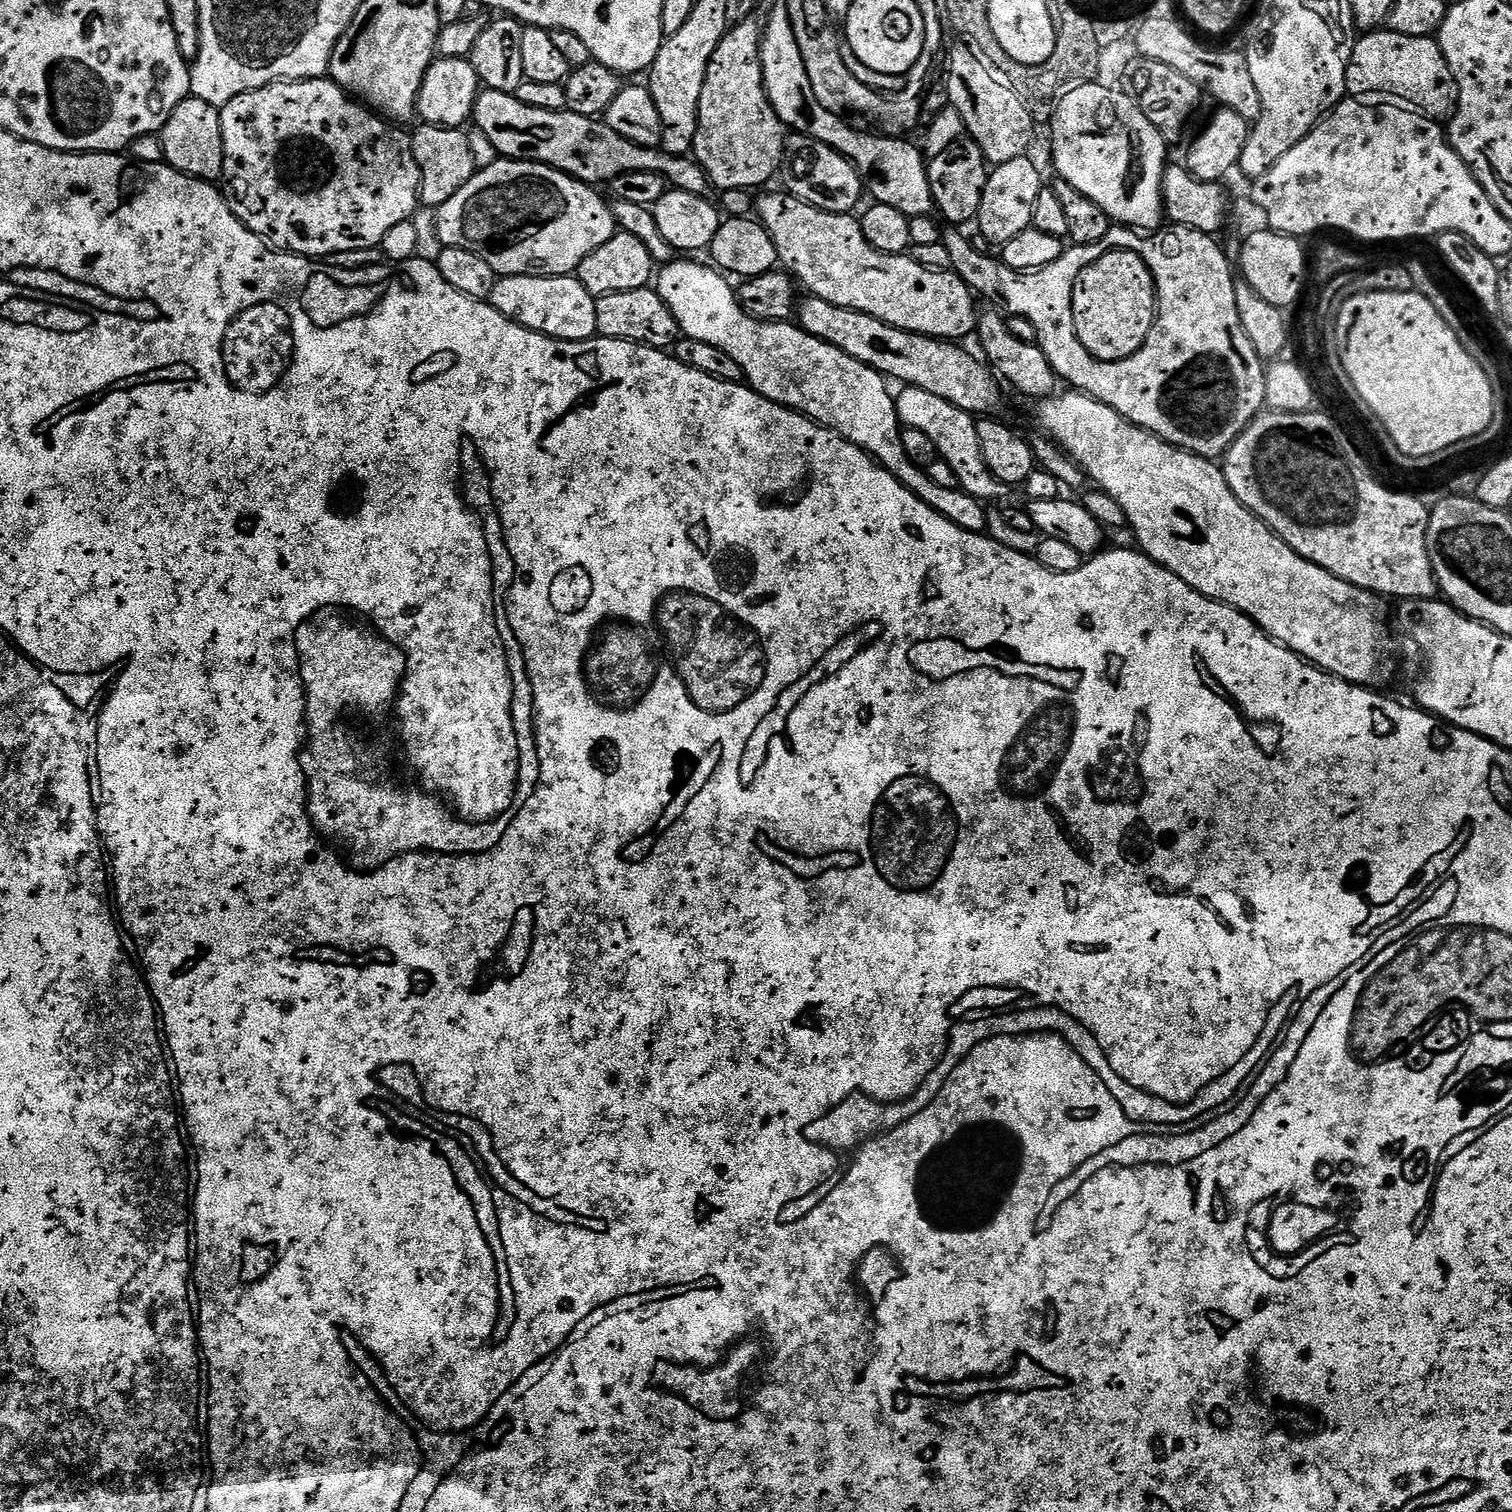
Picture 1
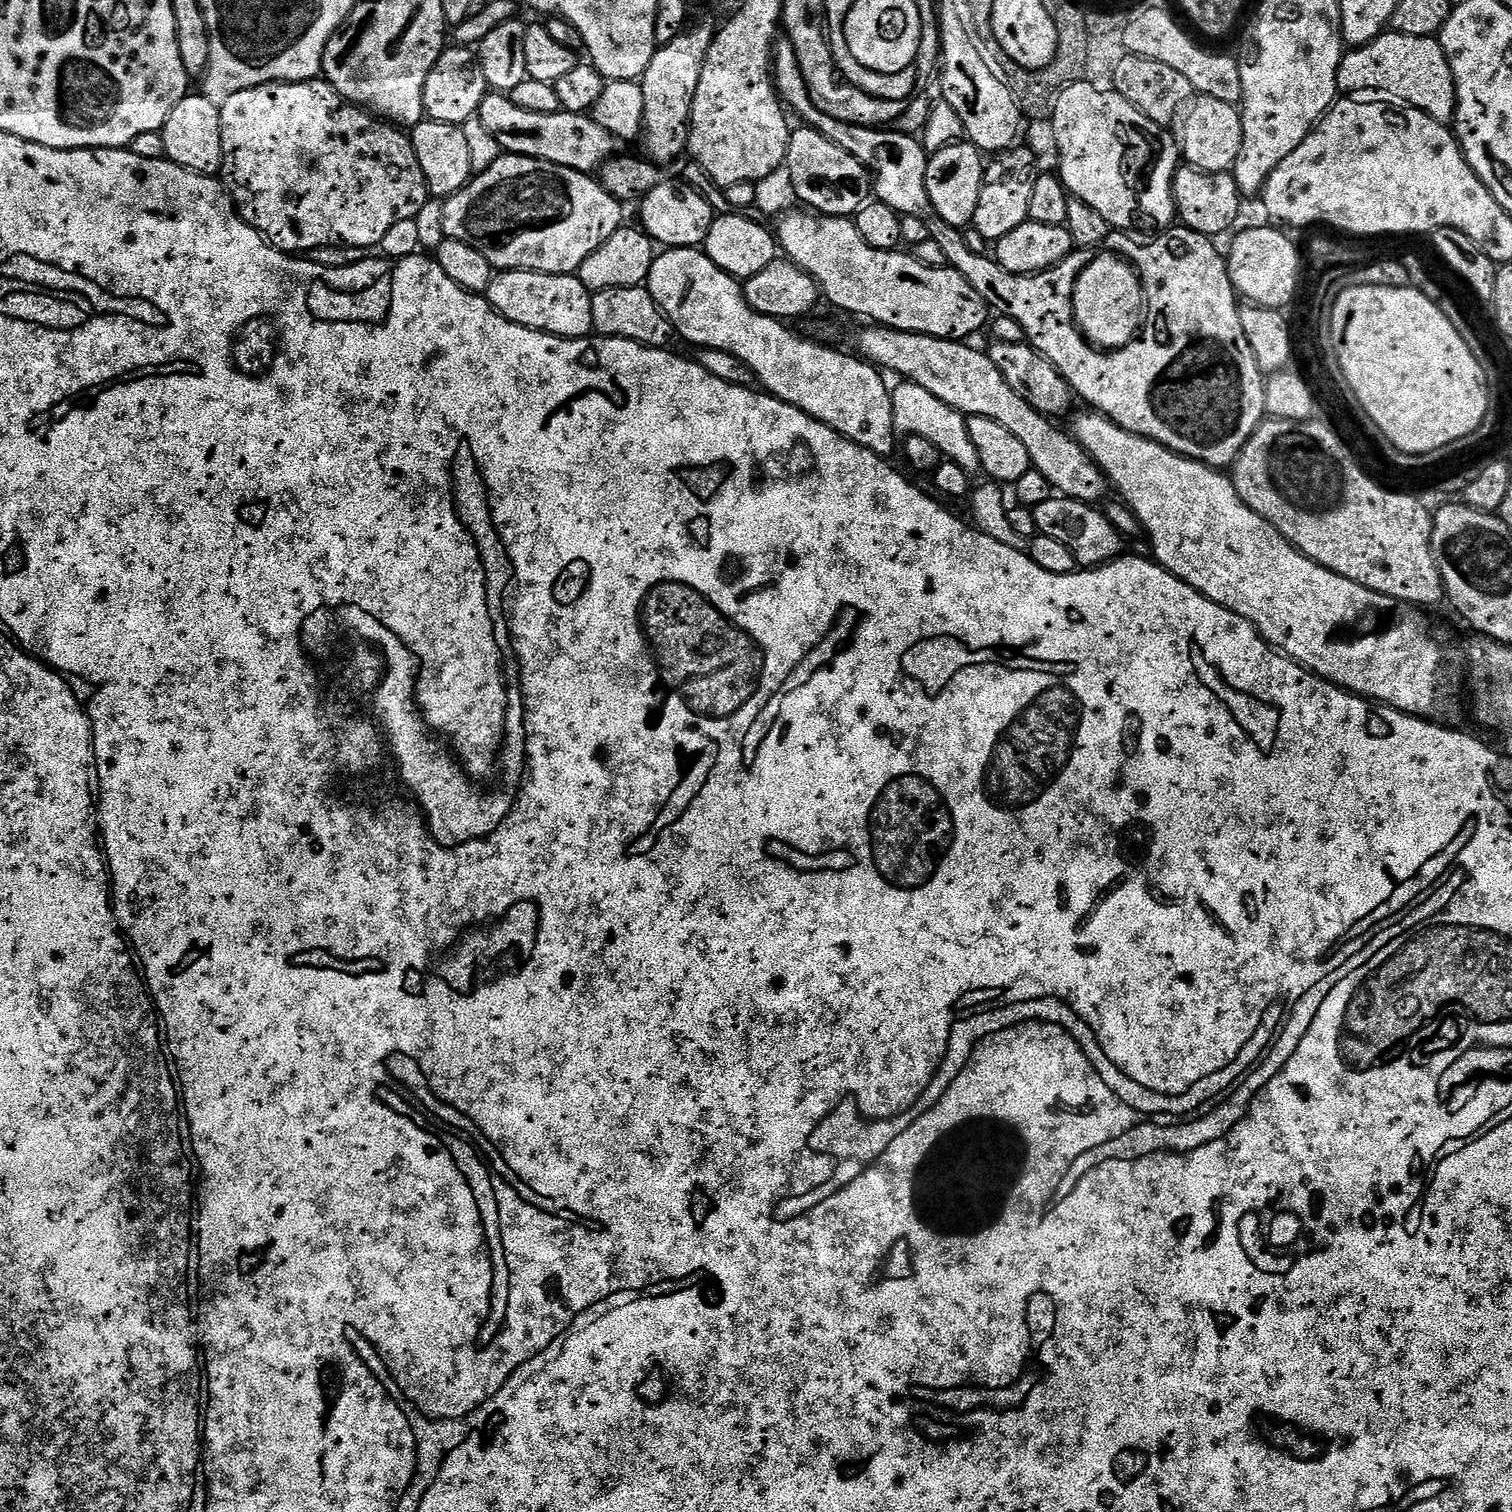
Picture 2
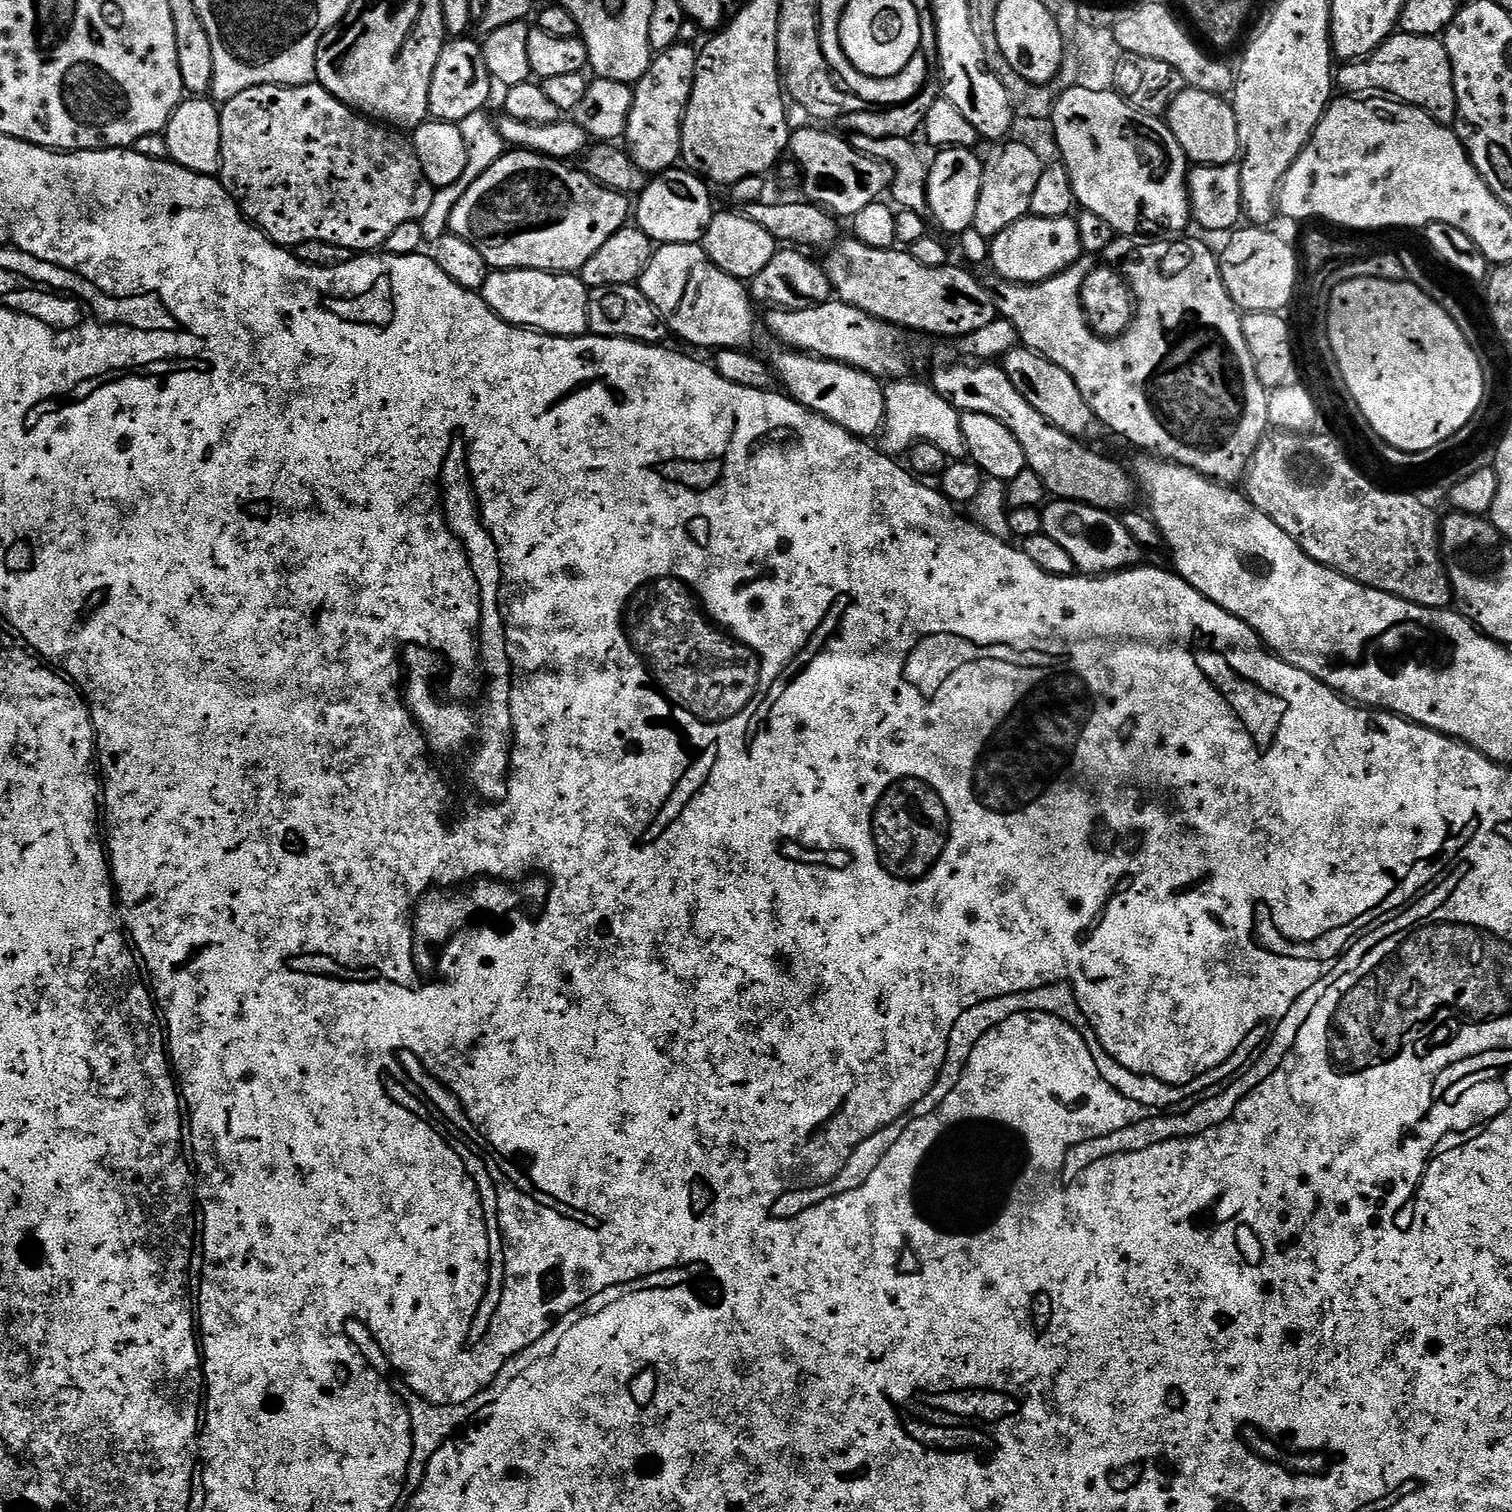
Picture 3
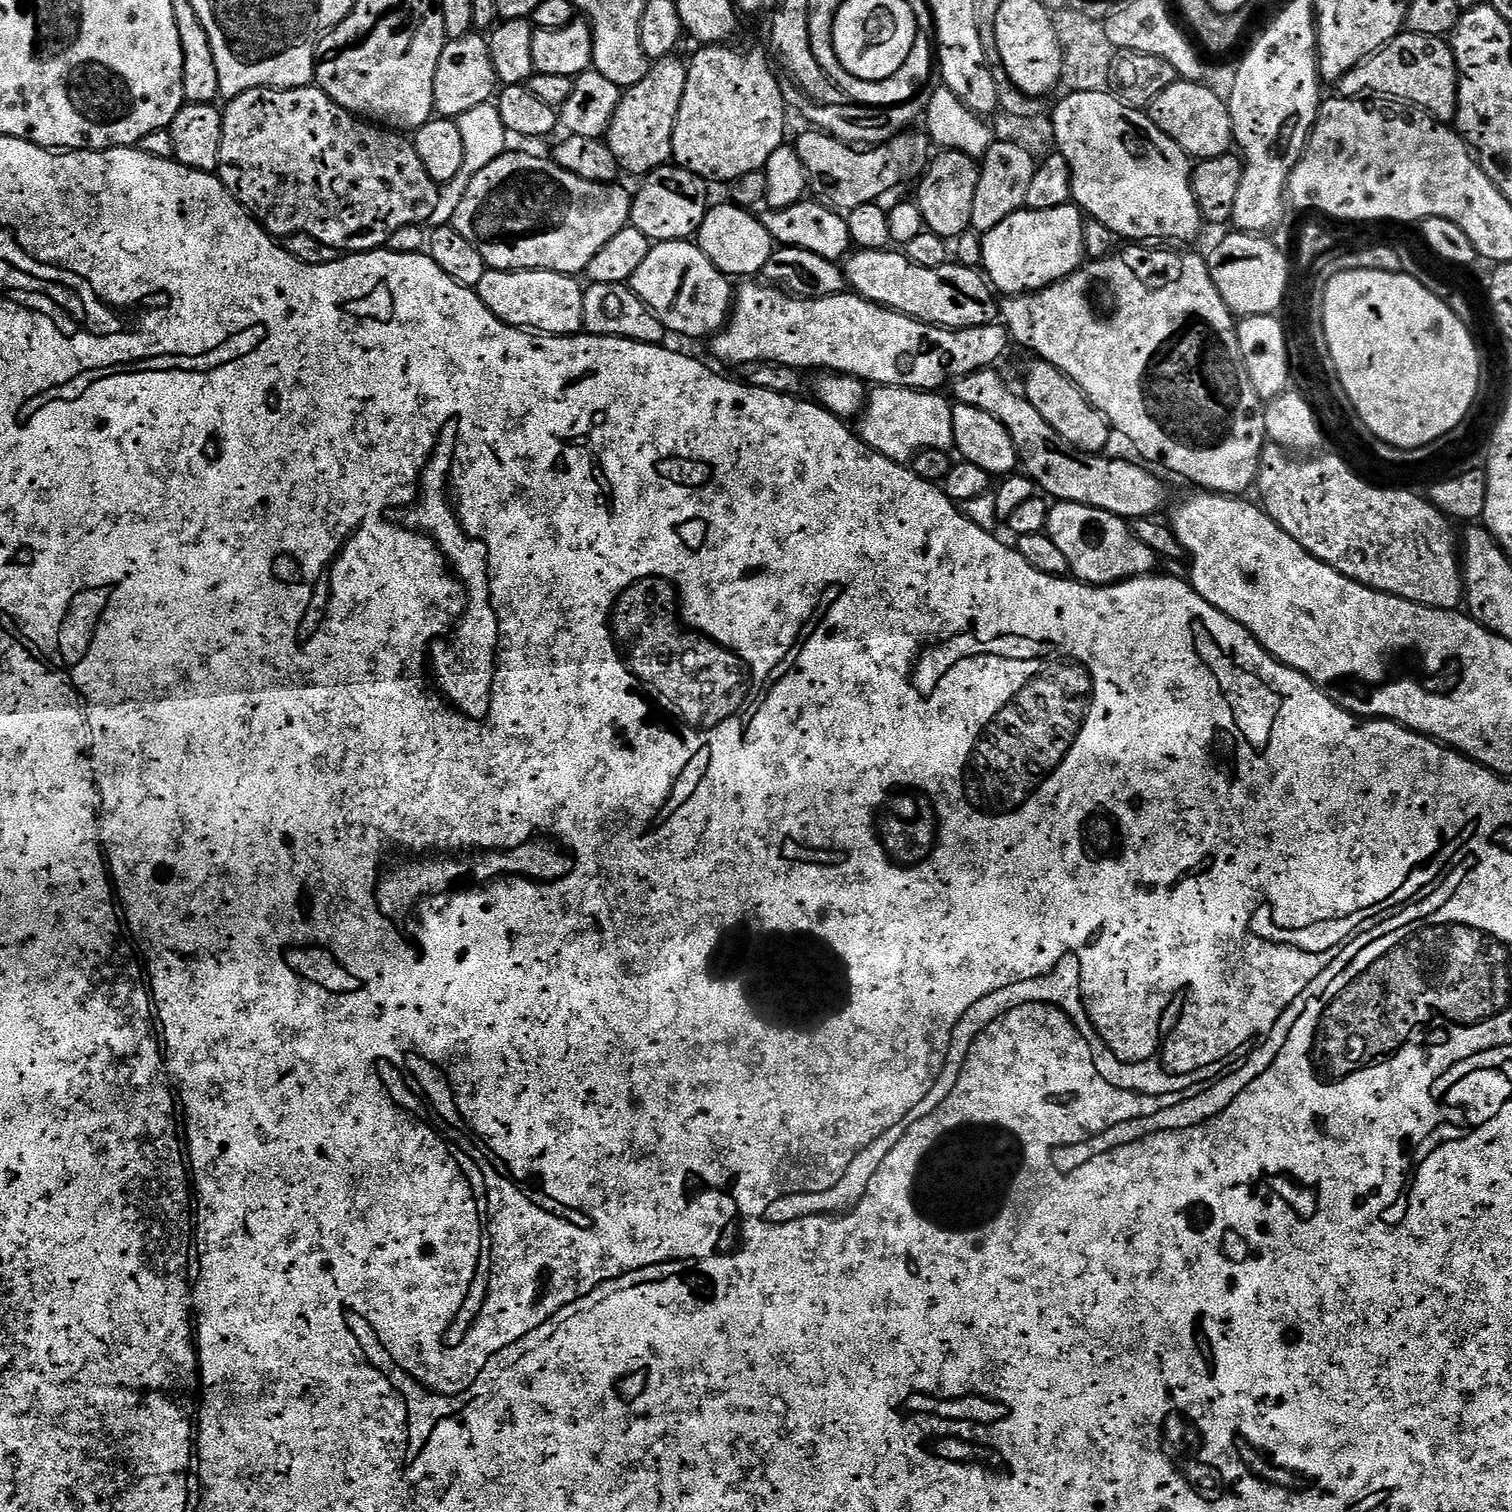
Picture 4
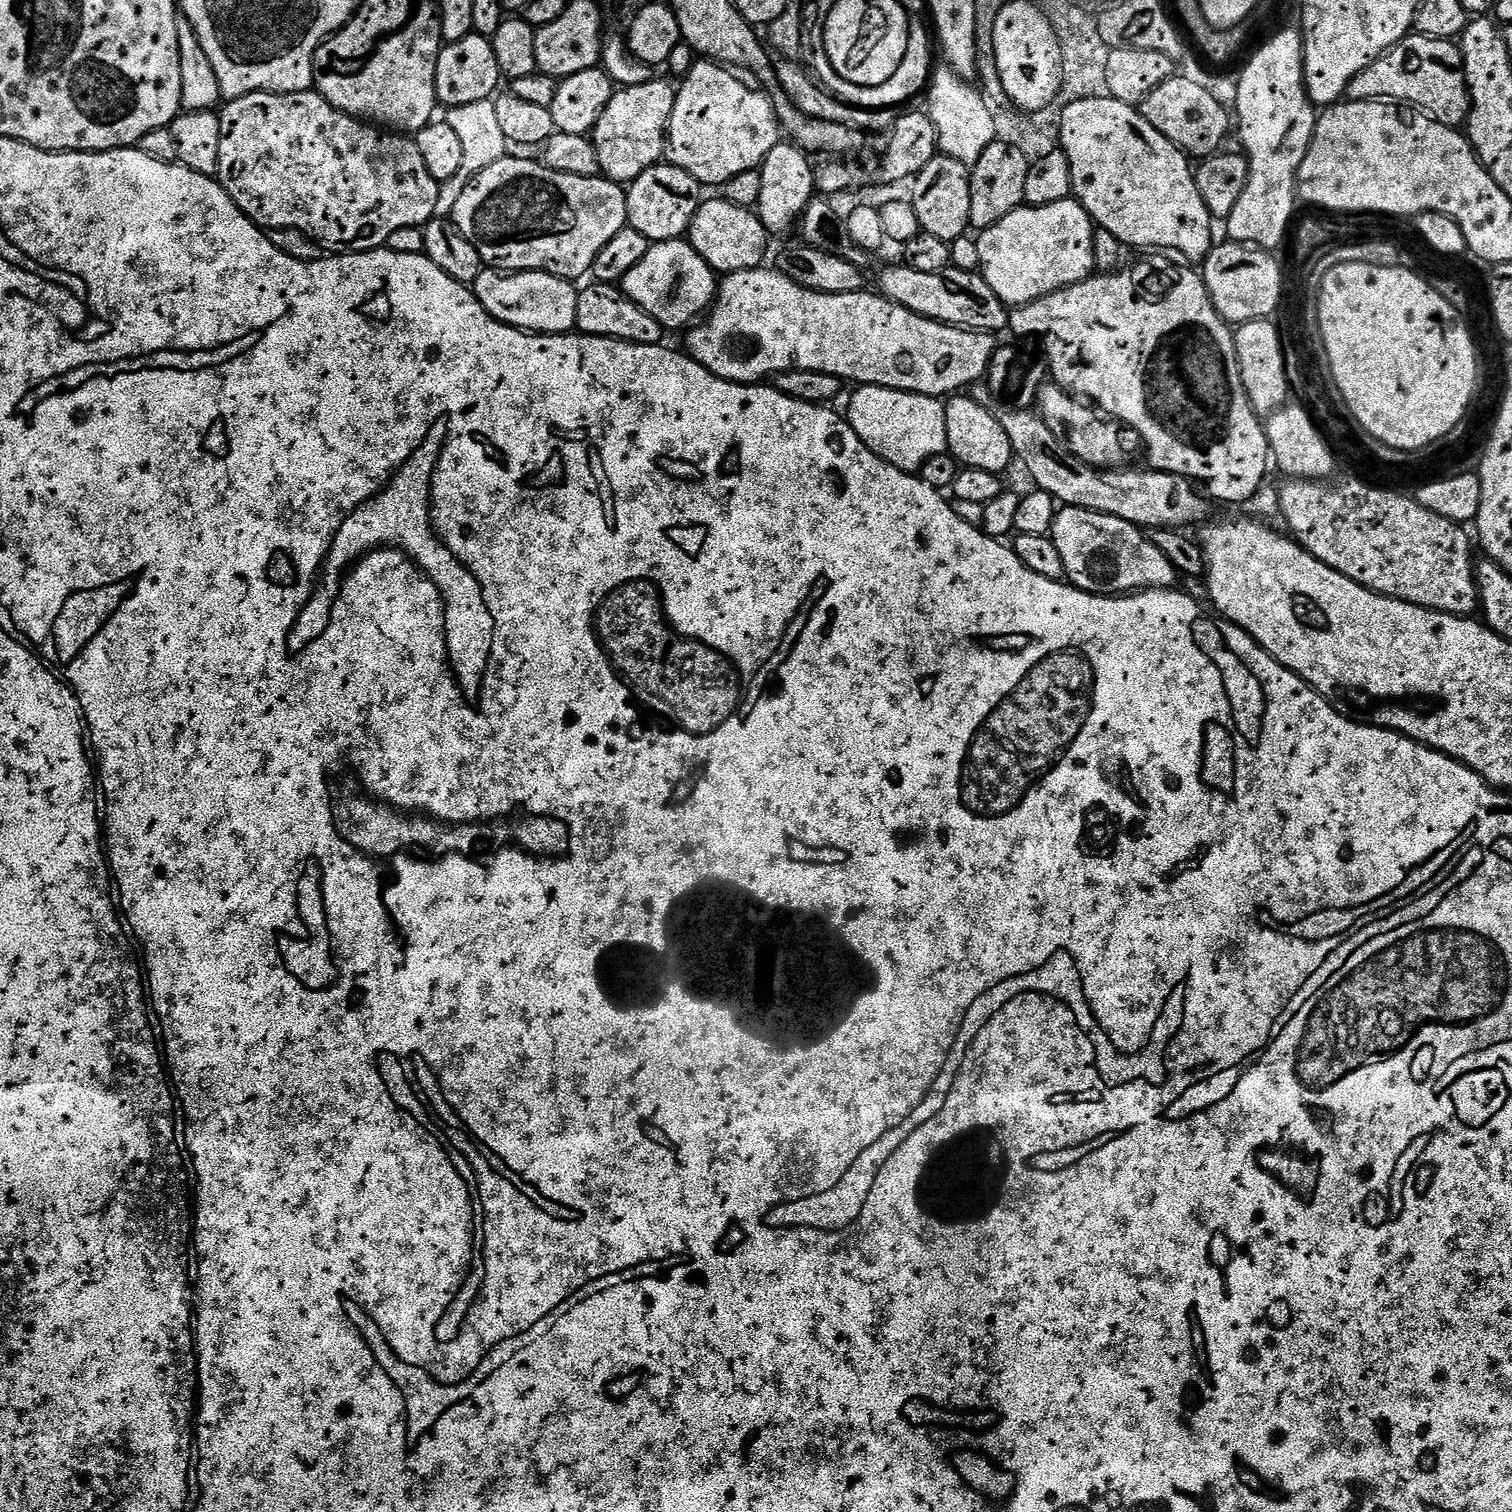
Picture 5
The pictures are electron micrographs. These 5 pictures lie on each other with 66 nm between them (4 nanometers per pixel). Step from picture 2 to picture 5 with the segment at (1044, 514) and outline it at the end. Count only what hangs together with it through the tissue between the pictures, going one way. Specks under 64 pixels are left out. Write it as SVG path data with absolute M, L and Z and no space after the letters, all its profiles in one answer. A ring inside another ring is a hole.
M1061 507L1052 523L1051 538L1066 565L1066 580L1073 588L1096 596L1122 596L1149 588L1176 588L1175 566L1154 546L1151 535L1136 524L1085 508Z

